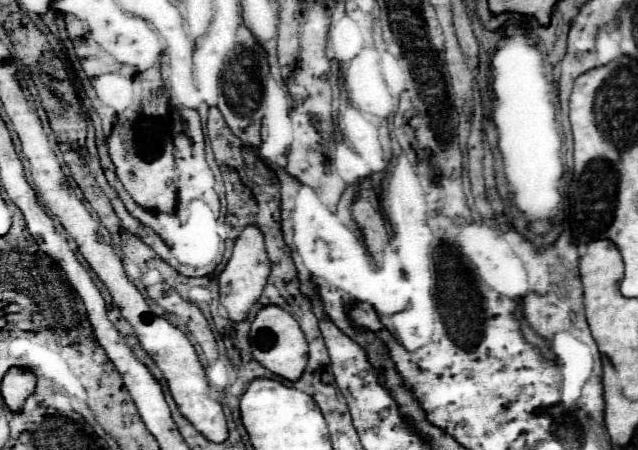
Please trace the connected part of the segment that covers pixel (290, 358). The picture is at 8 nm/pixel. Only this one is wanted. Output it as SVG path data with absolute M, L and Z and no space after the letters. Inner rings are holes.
M276 305L264 307L252 321L250 347L252 347L254 359L260 365L264 365L268 371L272 371L288 381L300 379L300 375L304 373L304 367L308 363L308 343L306 343L306 337L302 333L298 321L290 313L286 313L282 307L276 307Z

